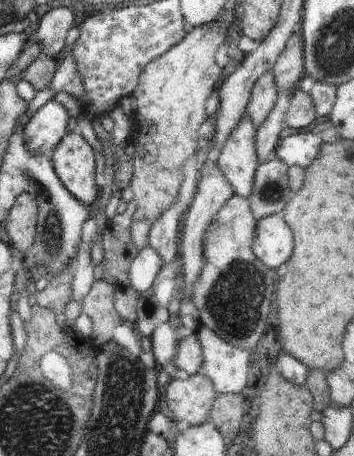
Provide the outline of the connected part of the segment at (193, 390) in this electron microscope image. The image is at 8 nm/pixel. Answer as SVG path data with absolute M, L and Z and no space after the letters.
M201 373L190 375L186 380L172 380L166 388L166 406L173 412L176 421L185 421L189 426L208 423L210 410L218 396L212 382Z

